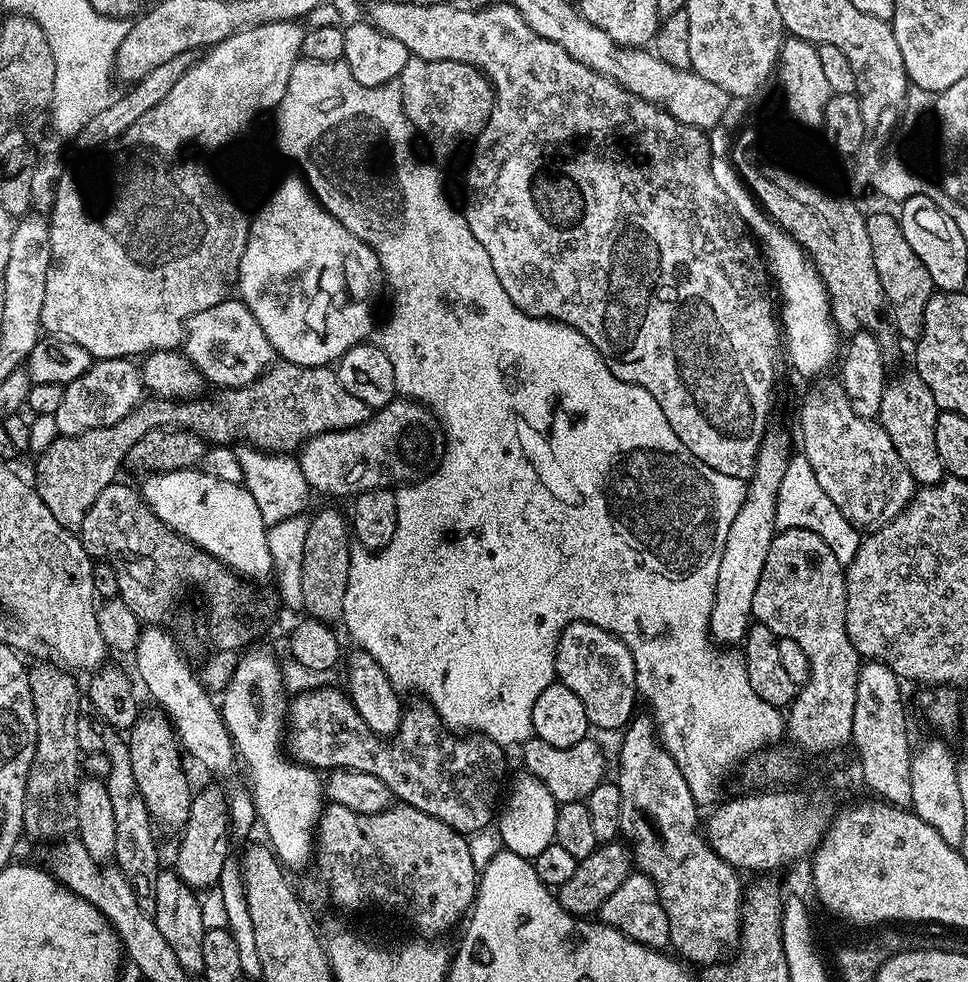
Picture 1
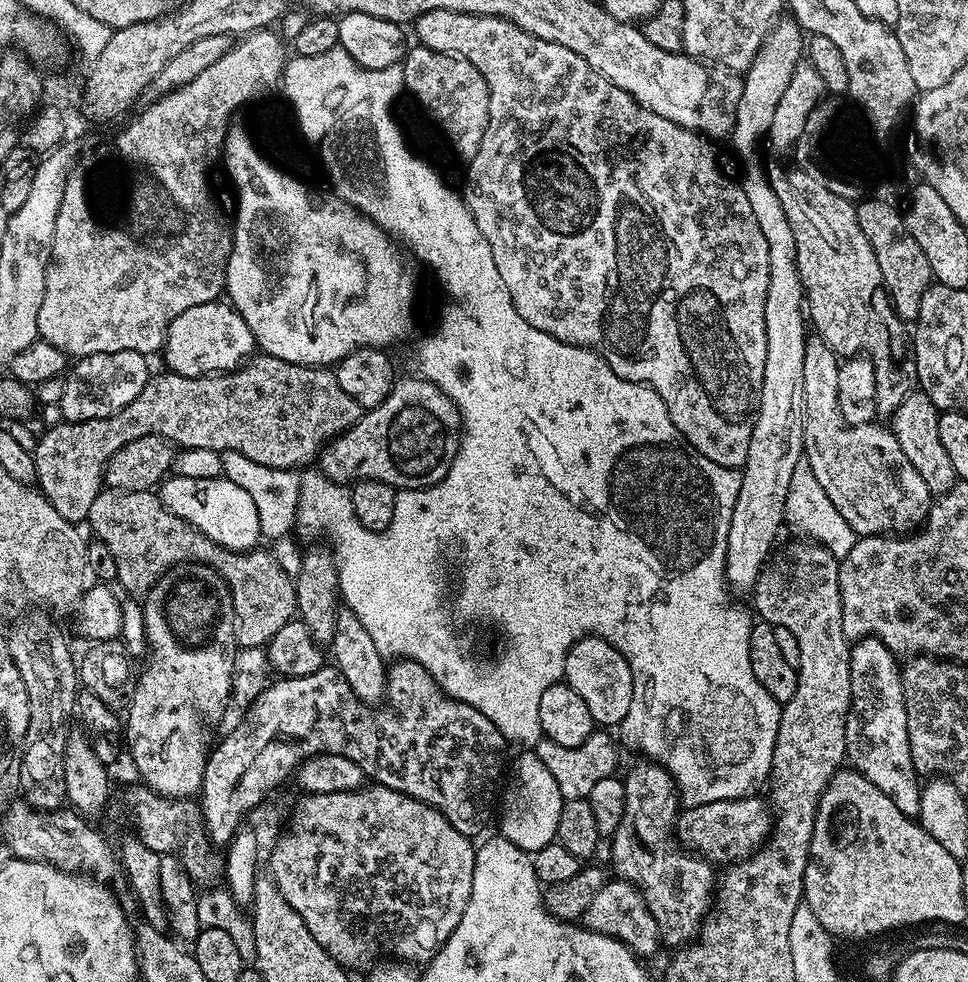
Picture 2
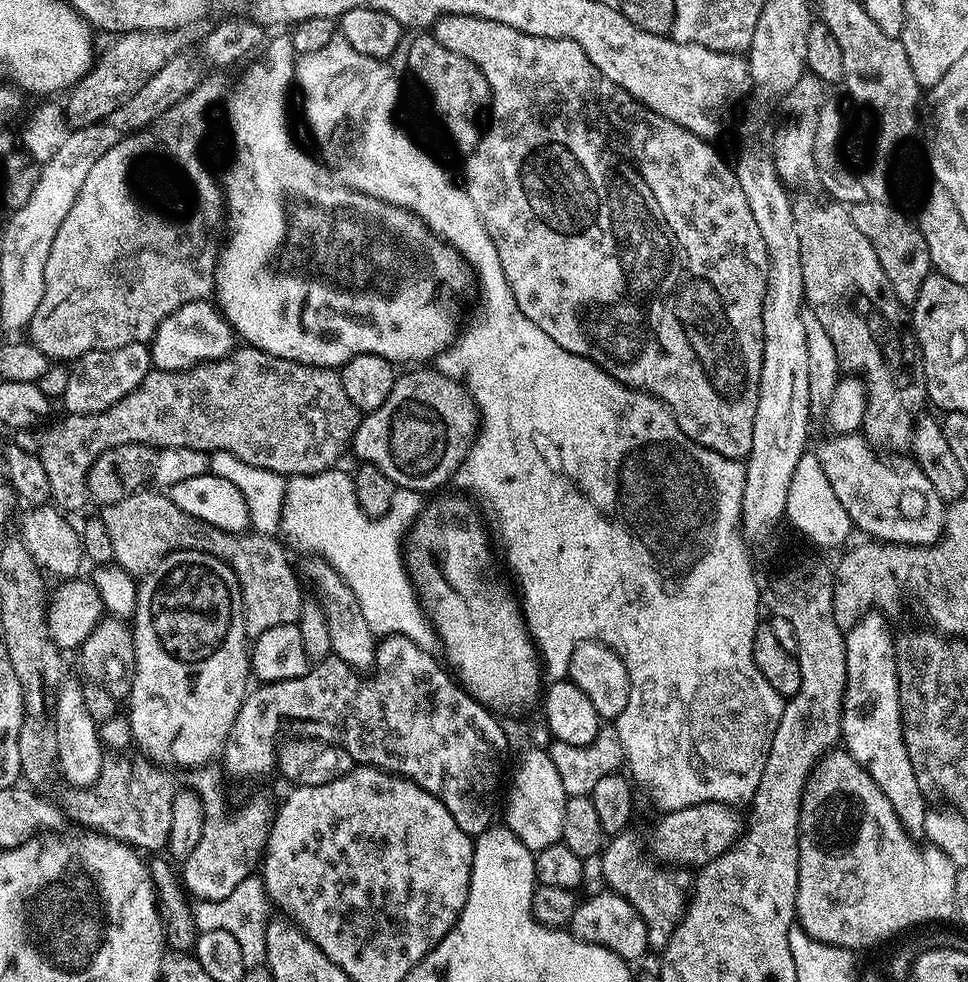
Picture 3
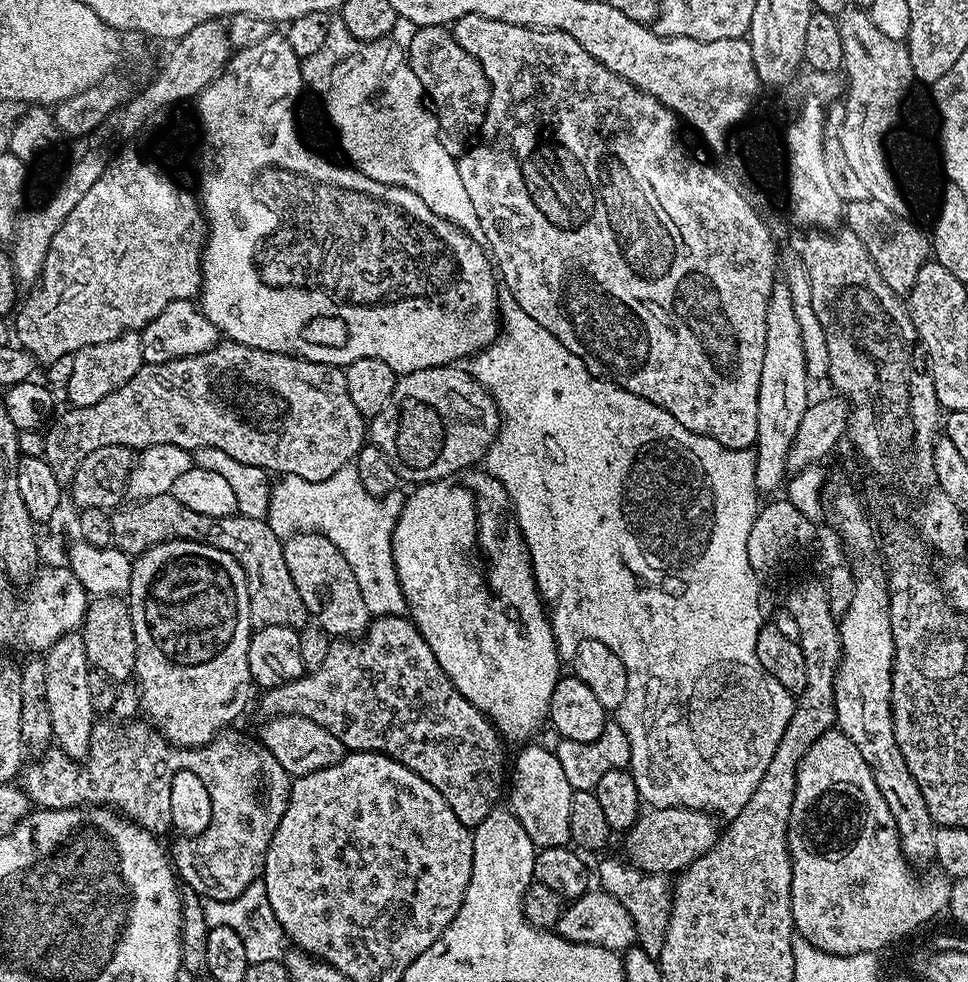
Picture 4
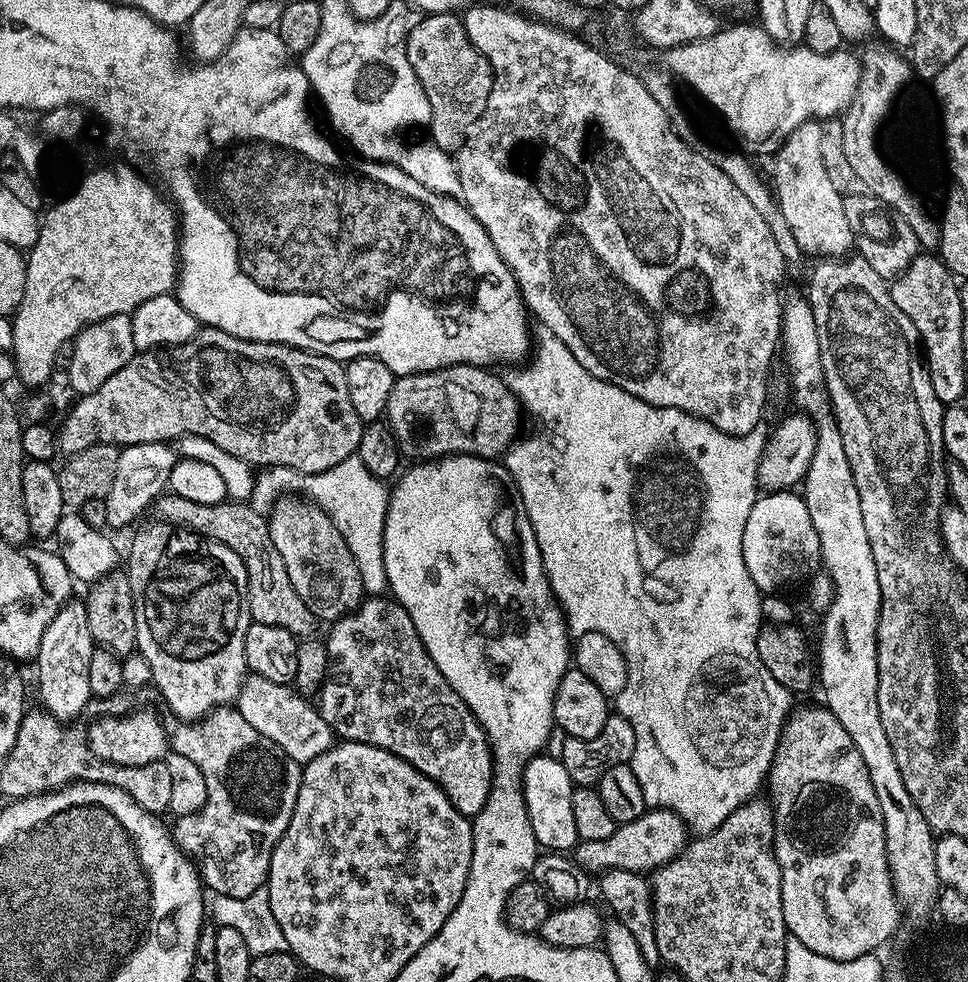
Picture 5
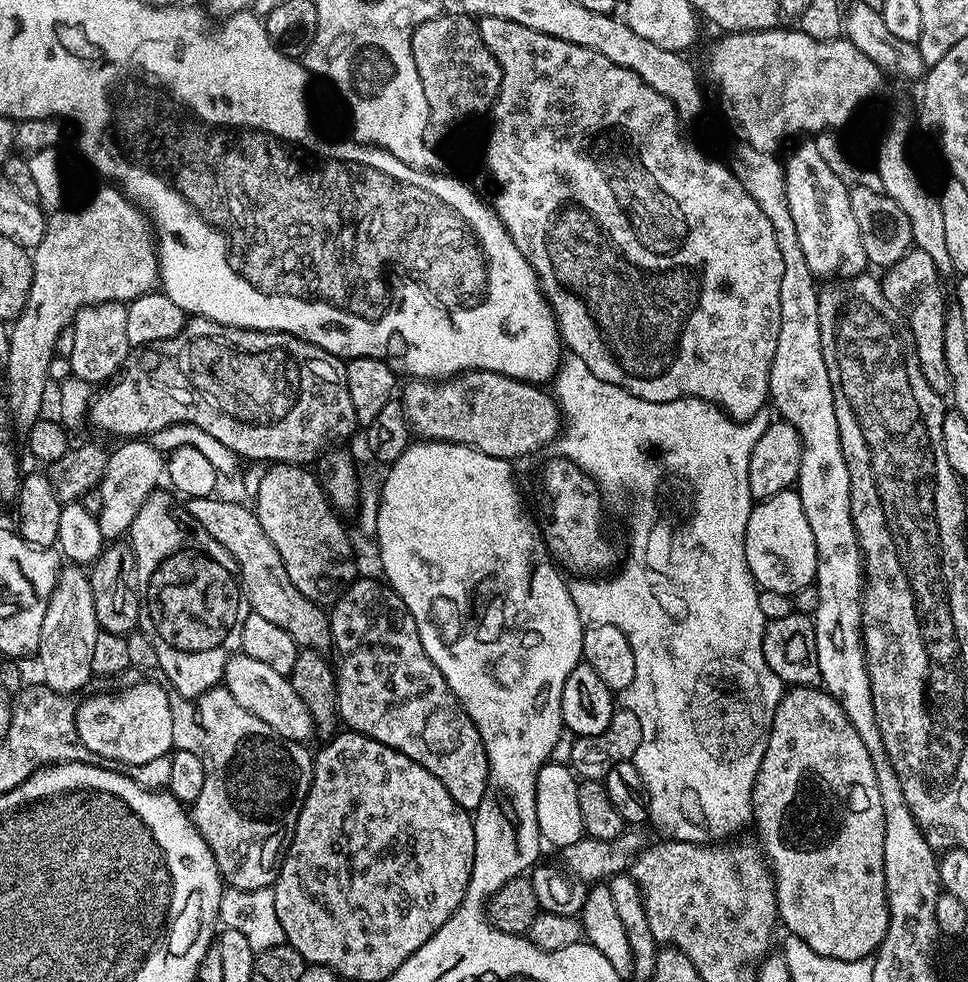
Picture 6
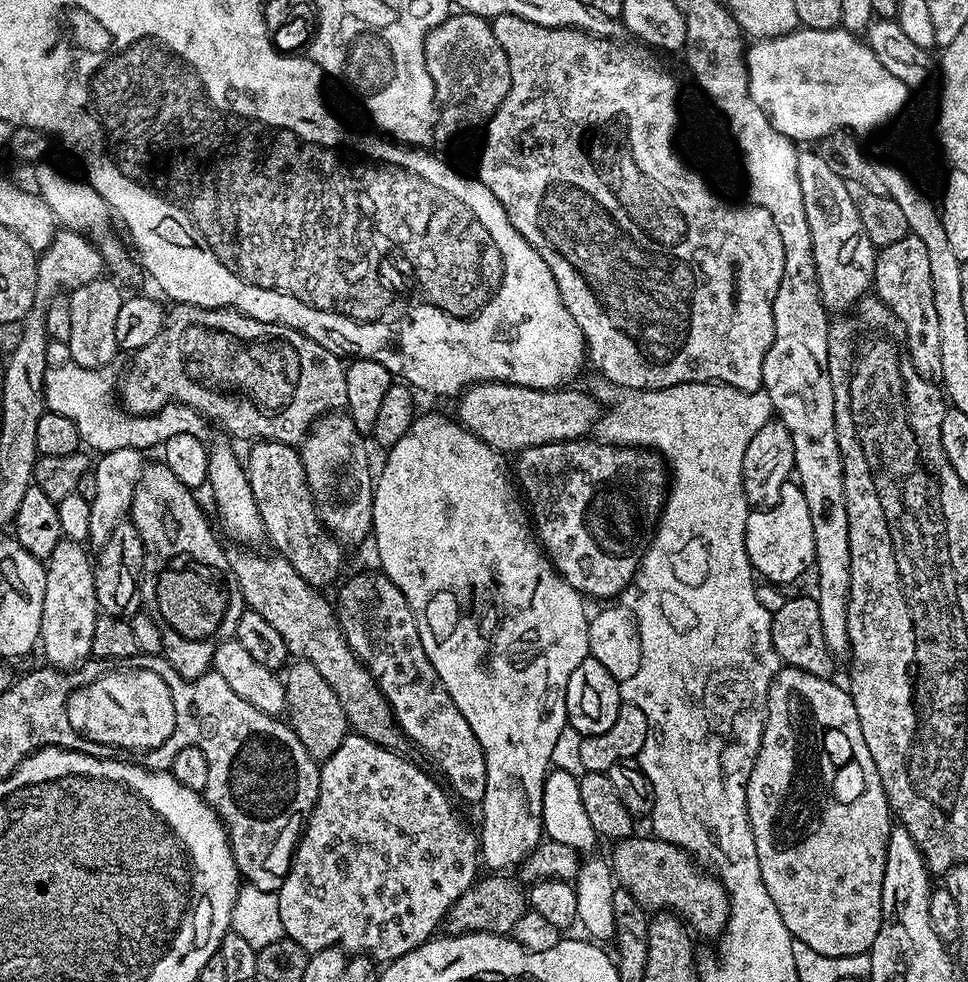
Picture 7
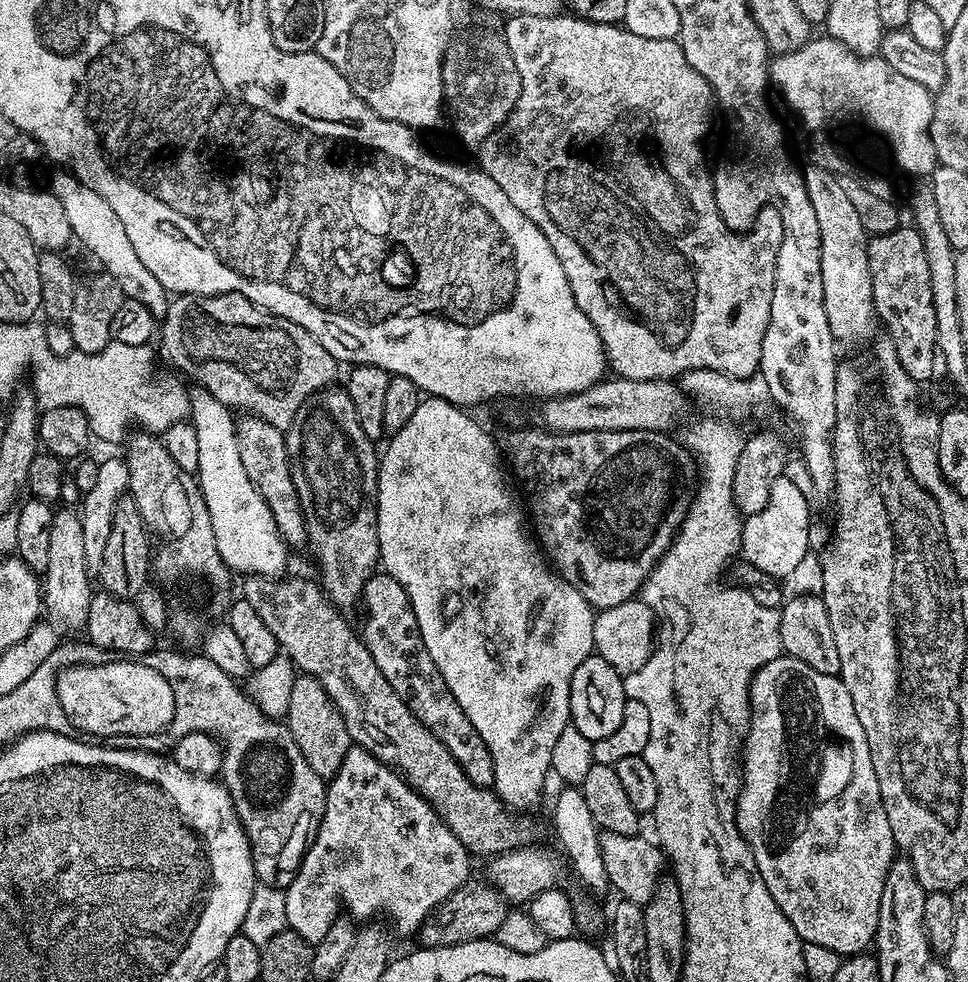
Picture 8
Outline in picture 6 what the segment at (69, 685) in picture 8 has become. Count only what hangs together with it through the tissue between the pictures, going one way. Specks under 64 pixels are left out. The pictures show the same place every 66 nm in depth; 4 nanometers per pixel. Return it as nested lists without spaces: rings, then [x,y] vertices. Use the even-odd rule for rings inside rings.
[[[142,682],[126,689],[120,694],[98,694],[86,699],[75,707],[73,731],[77,741],[92,754],[96,754],[114,764],[134,767],[155,758],[167,756],[175,747],[172,701],[169,691],[154,682]]]

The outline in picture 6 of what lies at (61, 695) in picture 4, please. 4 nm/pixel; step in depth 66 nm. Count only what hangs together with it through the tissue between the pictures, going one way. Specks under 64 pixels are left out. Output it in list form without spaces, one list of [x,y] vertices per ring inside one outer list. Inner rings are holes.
[[[69,563],[61,567],[60,577],[56,579],[56,589],[46,606],[46,618],[42,618],[42,634],[40,635],[40,672],[44,675],[43,683],[56,694],[72,694],[79,688],[88,684],[88,679],[93,679],[94,673],[90,664],[90,658],[94,654],[94,638],[98,638],[100,624],[94,614],[94,594],[92,593],[92,581],[89,573],[81,565]]]

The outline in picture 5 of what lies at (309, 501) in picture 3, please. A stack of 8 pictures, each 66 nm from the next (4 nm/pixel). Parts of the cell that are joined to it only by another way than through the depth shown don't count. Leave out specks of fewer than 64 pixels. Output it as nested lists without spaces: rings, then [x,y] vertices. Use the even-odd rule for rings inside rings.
[[[358,454],[343,460],[340,467],[325,472],[295,472],[281,476],[284,477],[269,486],[261,507],[271,509],[277,503],[276,495],[279,492],[284,492],[287,488],[301,488],[312,499],[309,501],[323,510],[334,522],[334,526],[338,526],[342,538],[346,538],[346,546],[350,546],[350,554],[354,554],[354,562],[358,562],[358,574],[362,574],[365,593],[385,595],[389,591],[384,565],[384,523],[388,513],[389,485],[377,476],[371,476],[366,470],[366,462],[362,462]]]

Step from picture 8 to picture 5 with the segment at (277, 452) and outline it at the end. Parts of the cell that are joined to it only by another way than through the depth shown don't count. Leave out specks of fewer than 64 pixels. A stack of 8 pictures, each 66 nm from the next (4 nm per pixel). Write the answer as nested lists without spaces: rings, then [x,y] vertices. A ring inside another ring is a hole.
[[[282,504],[271,509],[267,521],[274,550],[278,550],[286,566],[286,574],[290,574],[290,583],[294,590],[298,590],[298,598],[310,606],[317,621],[341,620],[346,613],[353,612],[366,596],[362,574],[358,574],[358,562],[354,562],[354,554],[350,554],[346,538],[342,538],[338,526],[334,526],[320,508]]]

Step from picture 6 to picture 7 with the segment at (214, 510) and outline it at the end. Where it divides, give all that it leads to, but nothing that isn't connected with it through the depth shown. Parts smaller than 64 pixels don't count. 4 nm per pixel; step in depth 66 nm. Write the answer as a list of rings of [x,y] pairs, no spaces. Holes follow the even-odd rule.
[[[252,550],[236,551],[240,552],[228,552],[228,561],[244,595],[245,605],[262,614],[262,618],[266,618],[266,622],[270,622],[270,626],[282,634],[293,657],[310,662],[317,667],[322,678],[330,682],[334,694],[338,694],[338,702],[342,702],[346,710],[346,718],[355,735],[370,738],[370,742],[381,744],[384,748],[399,749],[402,733],[392,716],[388,699],[367,666],[356,657],[354,650],[350,650],[336,617],[333,601],[329,597],[327,600],[321,589],[308,584],[284,556],[259,556],[256,552],[248,552]]]

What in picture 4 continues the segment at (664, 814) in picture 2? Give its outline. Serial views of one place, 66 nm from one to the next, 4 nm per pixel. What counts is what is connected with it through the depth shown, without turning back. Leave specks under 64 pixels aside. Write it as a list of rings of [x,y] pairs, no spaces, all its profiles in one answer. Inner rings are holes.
[[[623,859],[604,860],[600,864],[599,887],[606,894],[618,898],[622,906],[630,914],[636,931],[636,944],[650,958],[658,960],[662,954],[662,946],[666,942],[666,926],[670,922],[672,909],[672,888],[667,875],[643,872],[641,868],[633,868]]]

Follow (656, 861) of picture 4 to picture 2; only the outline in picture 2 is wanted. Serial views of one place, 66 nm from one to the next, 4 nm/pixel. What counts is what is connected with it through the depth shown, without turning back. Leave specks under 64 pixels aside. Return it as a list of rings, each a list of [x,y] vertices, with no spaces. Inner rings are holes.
[[[753,794],[737,800],[706,802],[702,806],[684,808],[676,818],[676,834],[681,845],[716,866],[747,860],[764,847],[764,841],[768,839],[774,823],[769,805],[765,801],[763,804],[760,798]]]

